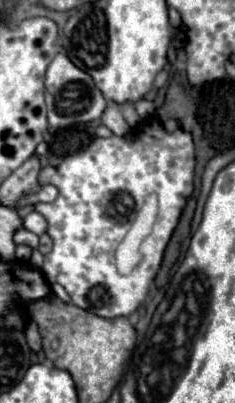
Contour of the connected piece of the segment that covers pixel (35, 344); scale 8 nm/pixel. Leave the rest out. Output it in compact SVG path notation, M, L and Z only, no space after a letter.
M29 320L25 334L27 334L27 344L29 344L29 348L37 354L37 352L41 350L41 338L39 338L39 332L37 332L37 324L35 324L33 320Z

